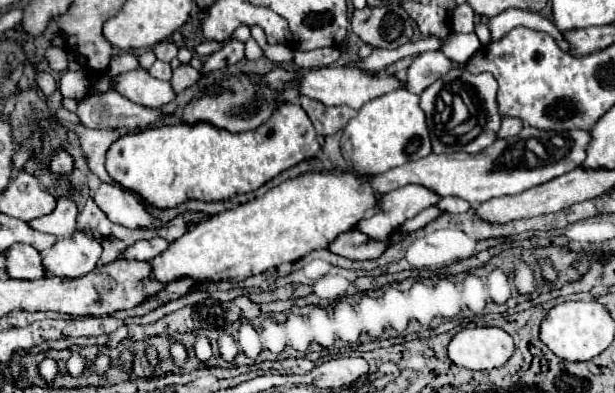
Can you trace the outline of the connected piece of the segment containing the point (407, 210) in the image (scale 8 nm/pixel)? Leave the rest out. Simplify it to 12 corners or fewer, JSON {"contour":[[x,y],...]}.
{"contour":[[421,185],[377,197],[357,231],[385,241],[441,197]]}

